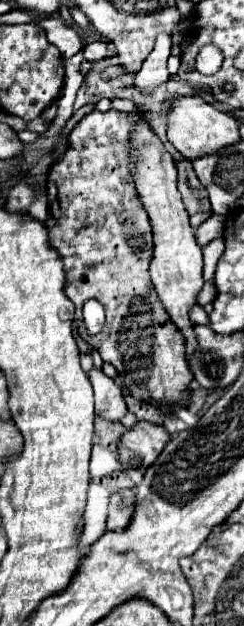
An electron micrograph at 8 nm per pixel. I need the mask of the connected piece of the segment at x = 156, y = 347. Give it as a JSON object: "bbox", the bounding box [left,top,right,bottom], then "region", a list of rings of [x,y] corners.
{"bbox":[48,111,194,407],"region":[[[98,111],[84,115],[68,137],[68,149],[64,157],[50,167],[48,173],[48,199],[50,215],[58,221],[58,227],[50,229],[50,243],[64,257],[66,265],[66,295],[76,305],[76,321],[82,321],[82,305],[86,299],[98,299],[106,309],[106,323],[98,335],[88,335],[84,327],[78,327],[78,335],[92,345],[106,363],[112,363],[120,381],[136,399],[152,397],[158,407],[174,407],[188,403],[188,383],[194,379],[188,361],[184,357],[184,337],[170,323],[148,275],[148,265],[154,251],[150,221],[146,209],[134,191],[134,159],[130,155],[130,131],[138,123],[148,123],[144,113],[122,111]]]}

